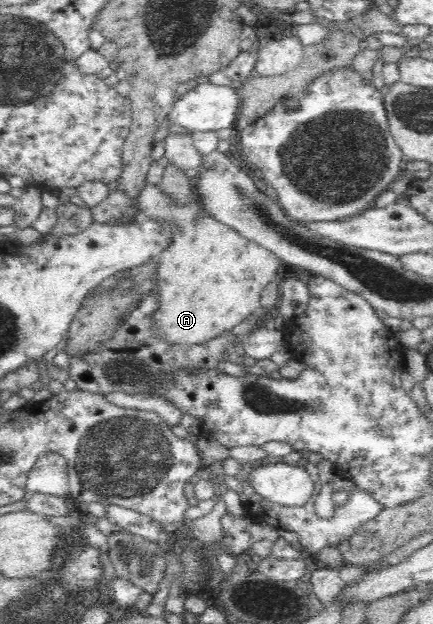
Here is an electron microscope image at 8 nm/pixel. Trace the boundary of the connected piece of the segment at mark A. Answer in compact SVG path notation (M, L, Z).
M147 184L146 188L134 200L140 214L156 222L163 220L177 228L171 236L171 243L157 257L158 289L157 298L160 309L152 314L153 330L163 340L176 344L204 344L216 336L220 337L230 332L261 306L262 292L265 286L284 267L282 261L267 248L257 242L242 236L231 226L216 220L196 199L185 205L170 199L157 185Z

